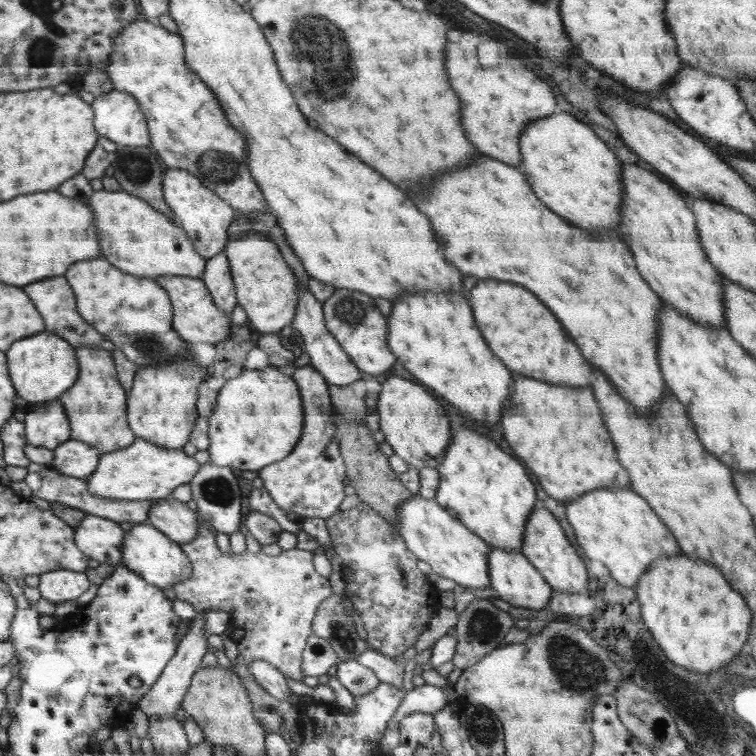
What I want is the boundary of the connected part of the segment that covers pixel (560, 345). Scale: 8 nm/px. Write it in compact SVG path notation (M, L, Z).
M484 280L470 290L470 298L472 306L476 306L476 322L480 322L488 346L492 346L512 370L540 382L580 388L592 386L592 370L582 358L578 346L532 292L512 282Z

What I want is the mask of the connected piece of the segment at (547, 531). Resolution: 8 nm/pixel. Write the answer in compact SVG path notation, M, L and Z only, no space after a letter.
M539 502L536 510L533 510L528 522L525 540L521 554L526 556L532 564L539 570L540 575L550 584L552 588L559 592L569 594L582 594L588 586L588 576L586 576L586 566L564 536L564 530L556 522L556 518L544 508Z

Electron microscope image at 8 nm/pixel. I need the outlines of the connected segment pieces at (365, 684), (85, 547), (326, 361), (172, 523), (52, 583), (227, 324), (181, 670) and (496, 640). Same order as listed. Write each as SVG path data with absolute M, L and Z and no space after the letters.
M347 660L342 661L337 666L336 676L340 680L340 684L346 688L347 692L350 692L353 695L353 699L364 697L366 694L372 693L380 684L380 679L366 666L358 664L357 660Z
M86 515L75 529L75 545L88 559L100 564L121 564L124 533L119 523L96 515Z
M299 283L299 294L299 308L295 320L292 321L292 328L298 330L304 340L306 352L310 357L310 365L319 370L320 374L323 374L324 378L327 378L327 381L333 385L341 387L355 384L361 378L359 367L340 346L335 335L328 330L326 316L323 314L323 302L320 302L315 294L312 294L302 283Z
M171 496L152 503L147 523L179 544L196 540L196 536L199 536L196 511Z
M54 570L40 575L39 592L49 602L61 604L77 600L91 585L85 573L74 570Z
M164 275L154 279L170 296L171 306L174 308L174 328L180 338L193 344L206 342L214 345L228 340L232 329L231 318L226 311L222 311L216 306L215 300L202 278Z
M208 610L197 612L197 616L190 622L190 628L180 642L179 652L176 652L175 656L172 657L167 668L163 670L162 676L152 685L149 694L144 694L140 700L140 710L148 716L148 720L150 717L158 717L158 715L176 714L177 709L181 707L188 685L192 681L192 675L199 669L204 655L208 652L205 627L203 626L203 618L205 618L203 615L206 611Z
M474 599L462 613L458 614L458 623L456 624L457 645L452 662L454 668L462 670L470 668L482 657L490 654L494 648L498 648L498 644L502 642L504 634L512 628L514 620L510 618L510 614L500 612L492 602L488 600Z

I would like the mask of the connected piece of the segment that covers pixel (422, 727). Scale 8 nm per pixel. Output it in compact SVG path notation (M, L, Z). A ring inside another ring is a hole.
M414 712L399 722L399 741L415 751L429 746L429 740L439 725L438 717L426 712Z

